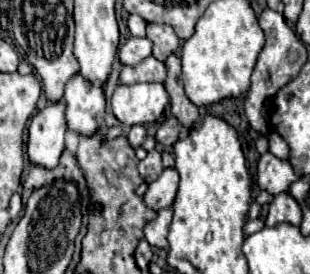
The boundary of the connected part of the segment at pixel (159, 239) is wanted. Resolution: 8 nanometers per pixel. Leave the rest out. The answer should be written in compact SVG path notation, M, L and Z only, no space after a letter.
M160 209L158 217L144 227L144 237L152 247L168 249L168 227L172 221L172 209Z

